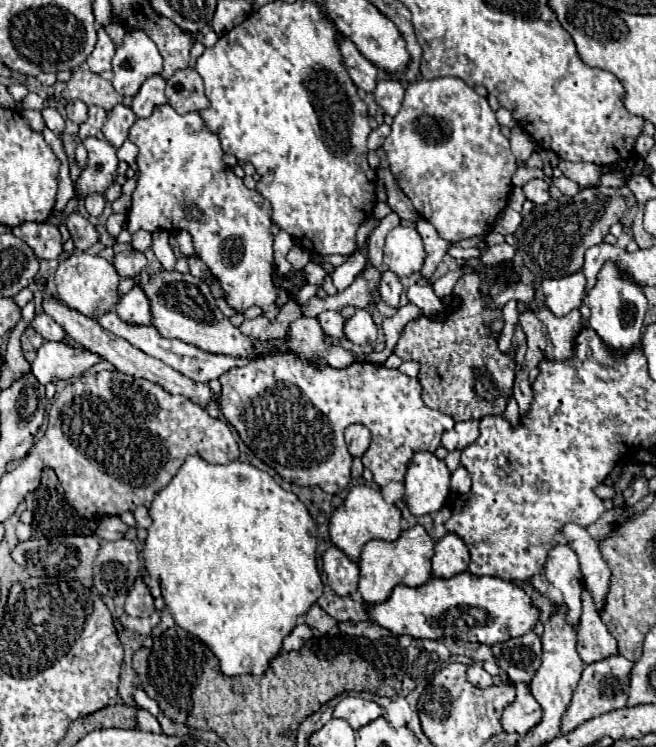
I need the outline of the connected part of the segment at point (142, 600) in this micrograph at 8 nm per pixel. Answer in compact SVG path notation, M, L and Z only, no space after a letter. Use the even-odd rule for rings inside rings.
M138 577L134 587L130 589L130 593L126 597L126 603L124 603L124 611L130 617L144 617L144 615L152 615L156 611L154 609L154 599L152 599L146 583L142 581L142 577Z

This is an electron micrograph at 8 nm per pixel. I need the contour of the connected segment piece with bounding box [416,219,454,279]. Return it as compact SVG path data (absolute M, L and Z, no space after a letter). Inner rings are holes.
M418 221L416 223L418 227L418 233L422 235L424 239L424 245L426 245L426 251L428 251L428 259L424 261L424 267L422 267L422 277L424 279L430 279L438 267L438 263L442 261L442 257L448 253L448 249L454 245L450 241L444 241L440 235L436 235L436 229L428 223L428 221Z

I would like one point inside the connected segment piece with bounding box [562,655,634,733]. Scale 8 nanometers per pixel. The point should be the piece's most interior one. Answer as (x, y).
(604, 685)

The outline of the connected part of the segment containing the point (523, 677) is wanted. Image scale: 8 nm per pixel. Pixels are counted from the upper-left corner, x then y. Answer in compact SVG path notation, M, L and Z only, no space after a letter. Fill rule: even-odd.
M498 657L498 665L502 667L502 669L506 669L506 673L508 673L508 677L514 681L514 683L526 683L526 685L530 685L530 673L526 673L524 669L518 669L518 667L514 667L514 665L510 665L510 663L506 663L504 661L504 657Z

